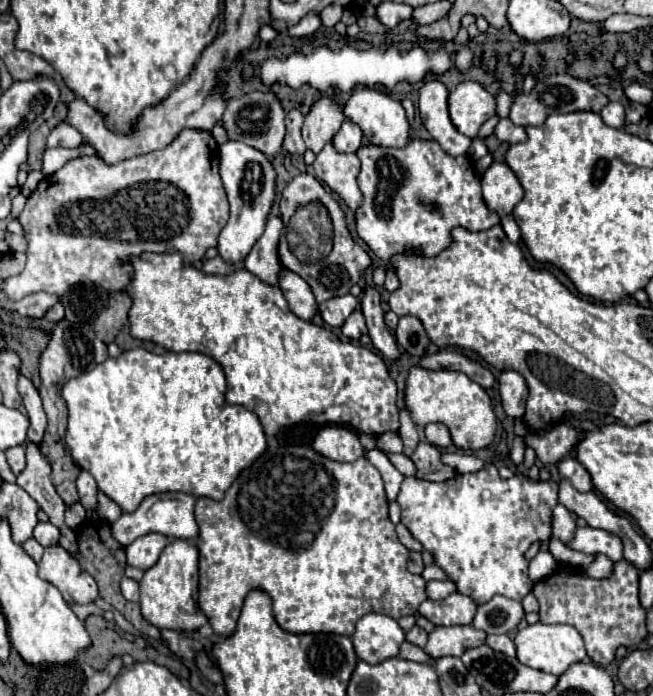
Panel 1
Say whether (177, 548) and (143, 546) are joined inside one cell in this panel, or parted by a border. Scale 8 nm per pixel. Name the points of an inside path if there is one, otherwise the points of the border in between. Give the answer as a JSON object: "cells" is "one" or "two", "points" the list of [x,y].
{"cells":"two","points":[[144,572],[158,561],[171,538]]}

